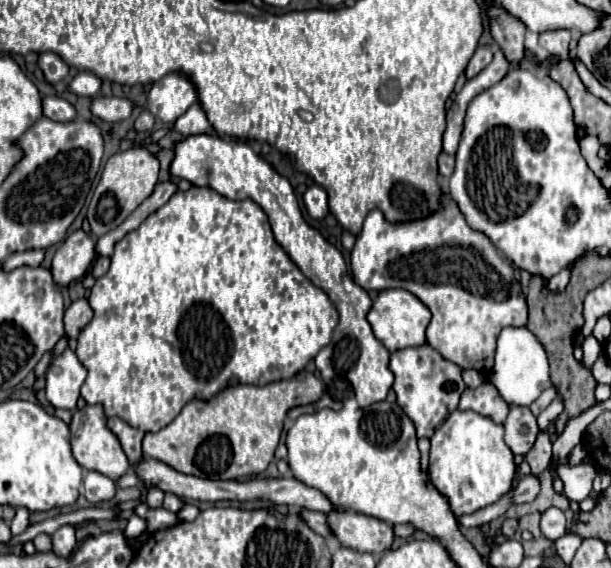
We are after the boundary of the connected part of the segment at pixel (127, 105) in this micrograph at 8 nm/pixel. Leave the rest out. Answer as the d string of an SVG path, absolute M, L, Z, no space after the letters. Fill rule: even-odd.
M96 96L90 104L90 112L96 114L96 118L106 120L106 122L118 122L130 116L134 104L126 98L116 98L116 96Z

